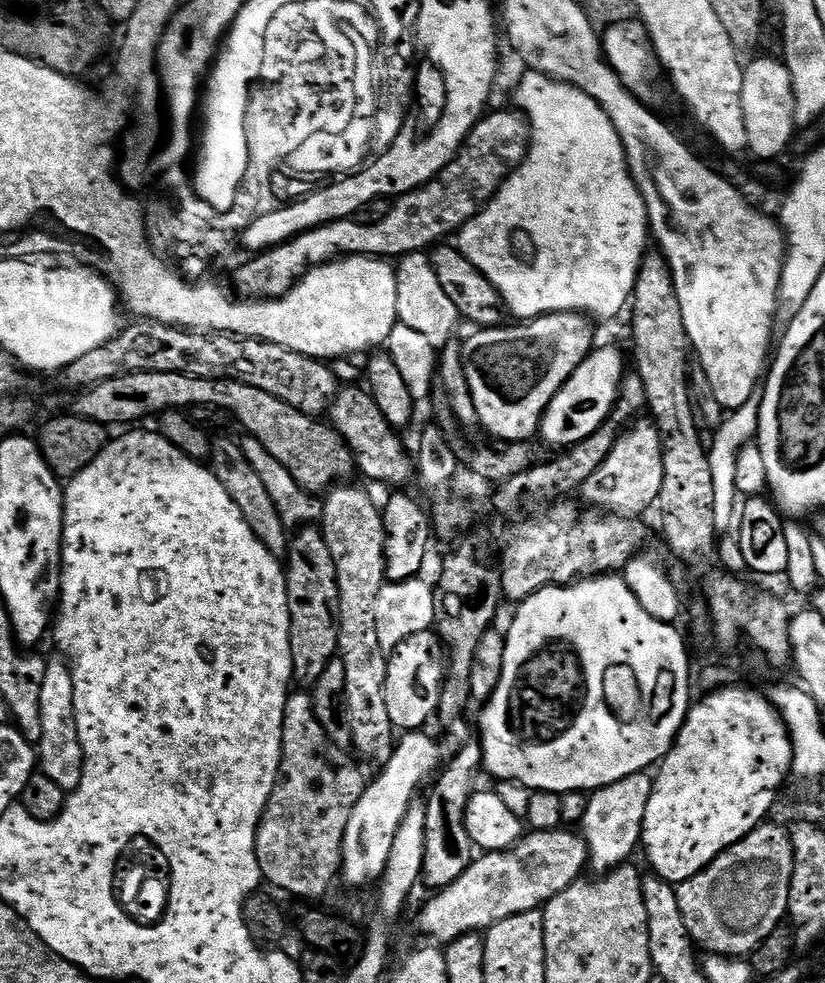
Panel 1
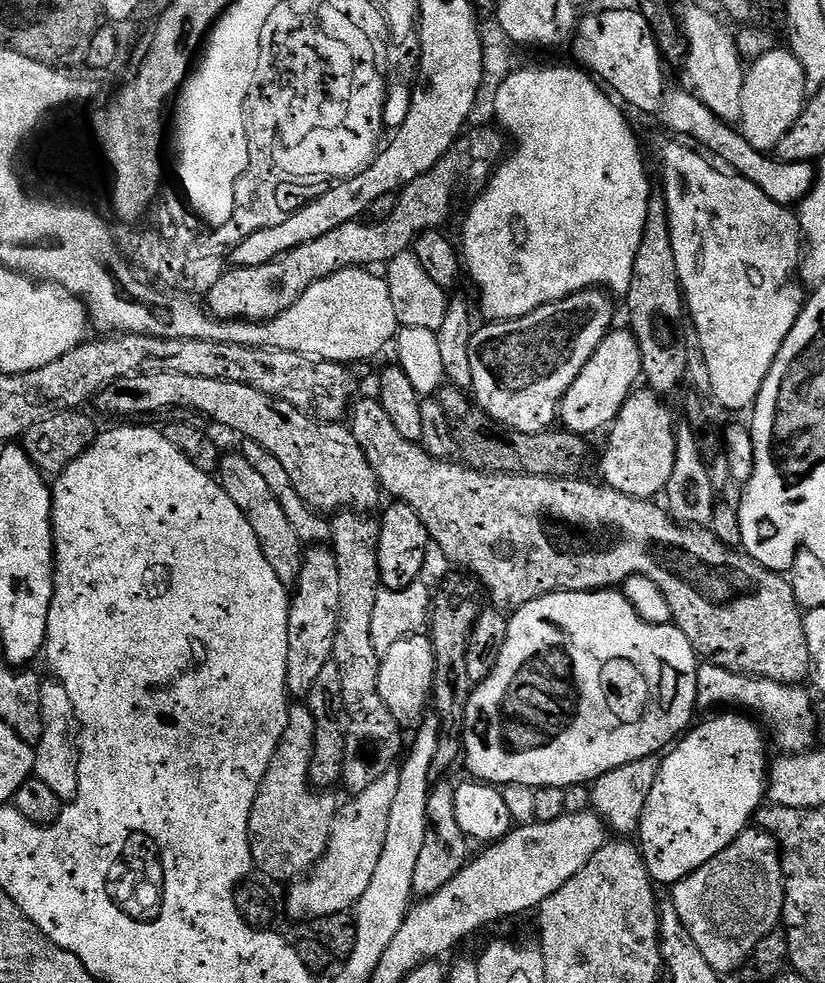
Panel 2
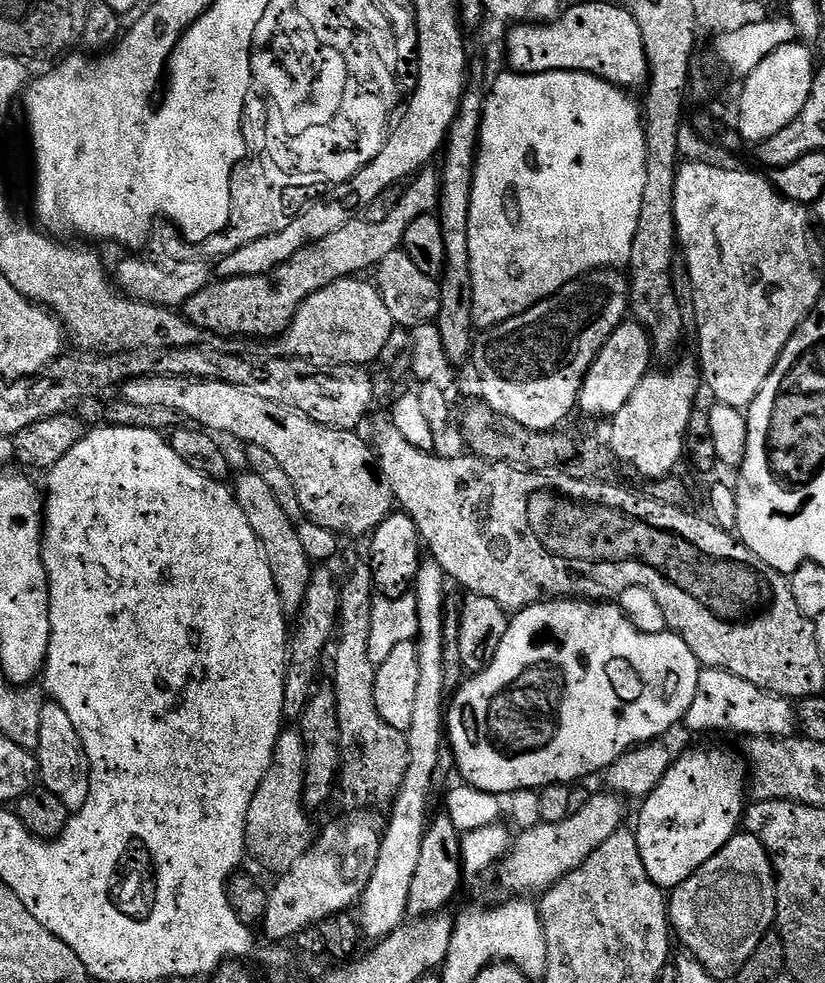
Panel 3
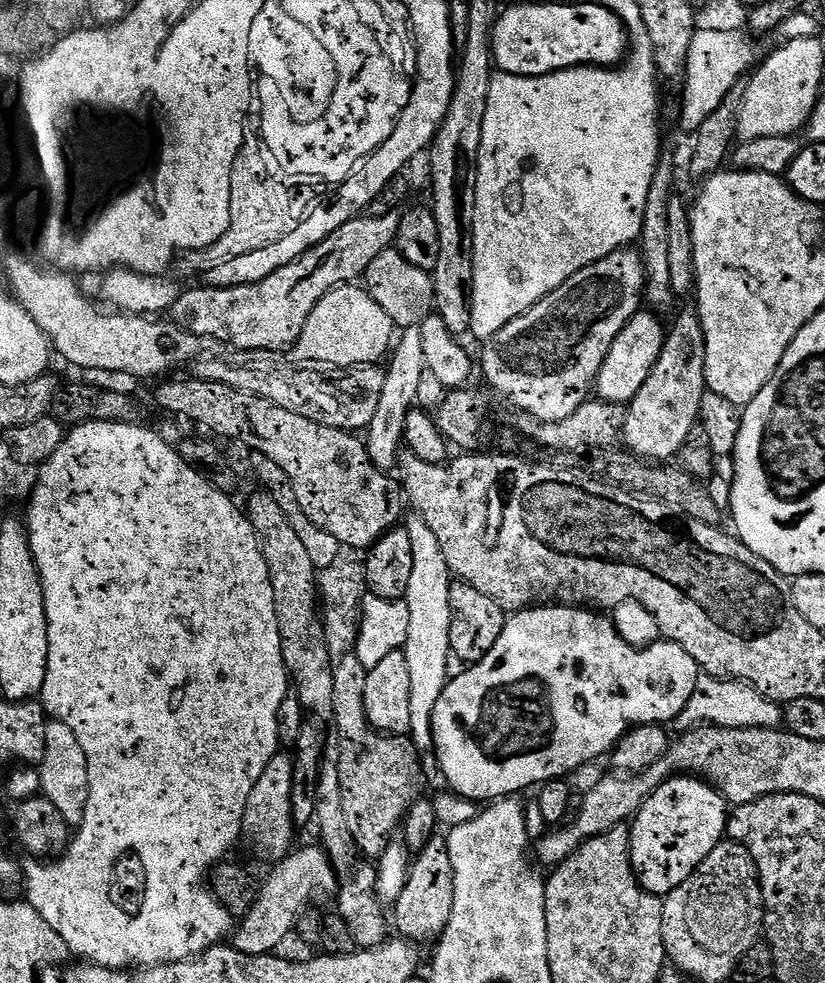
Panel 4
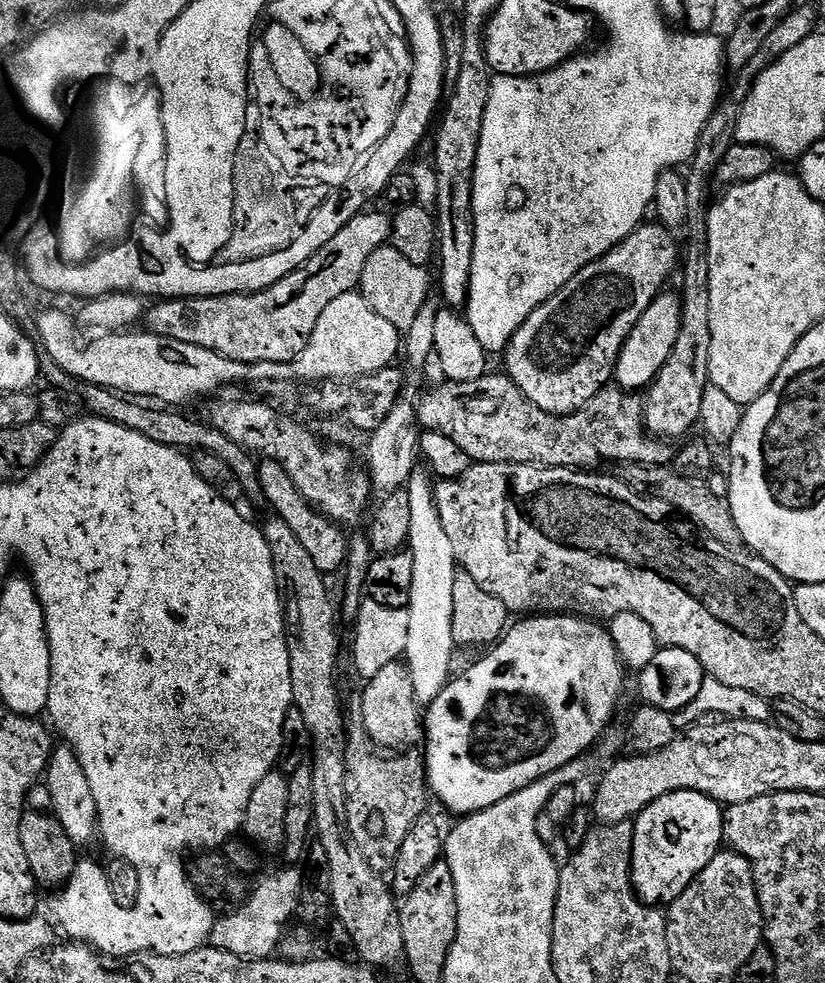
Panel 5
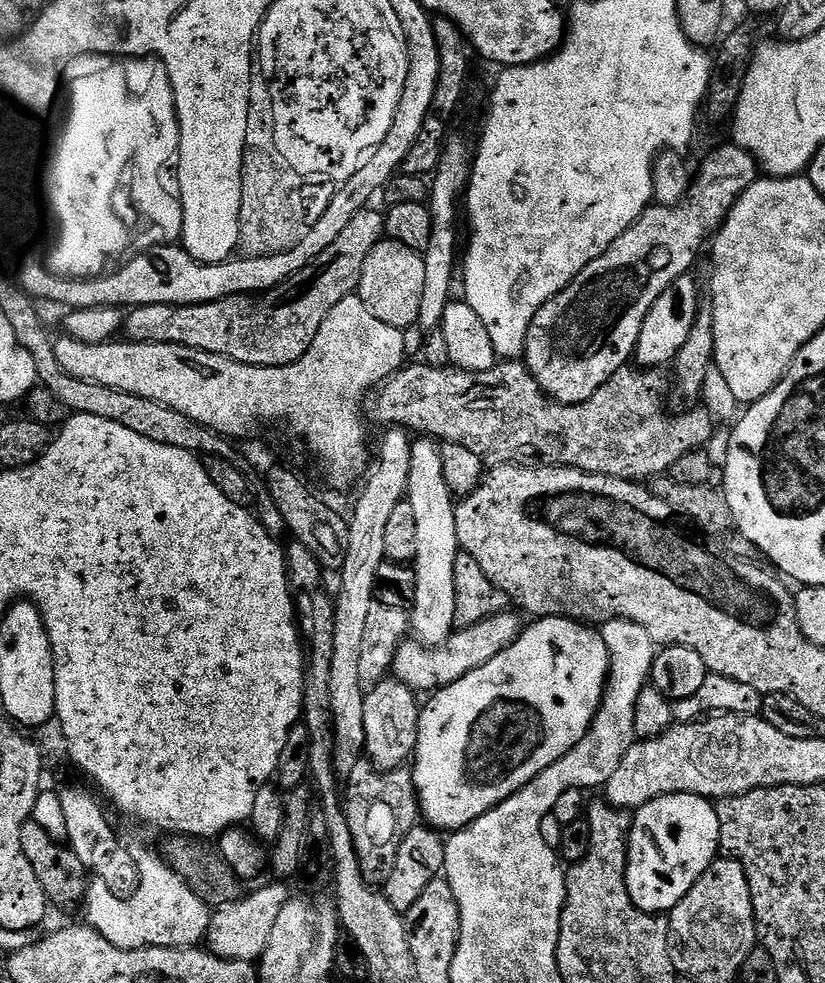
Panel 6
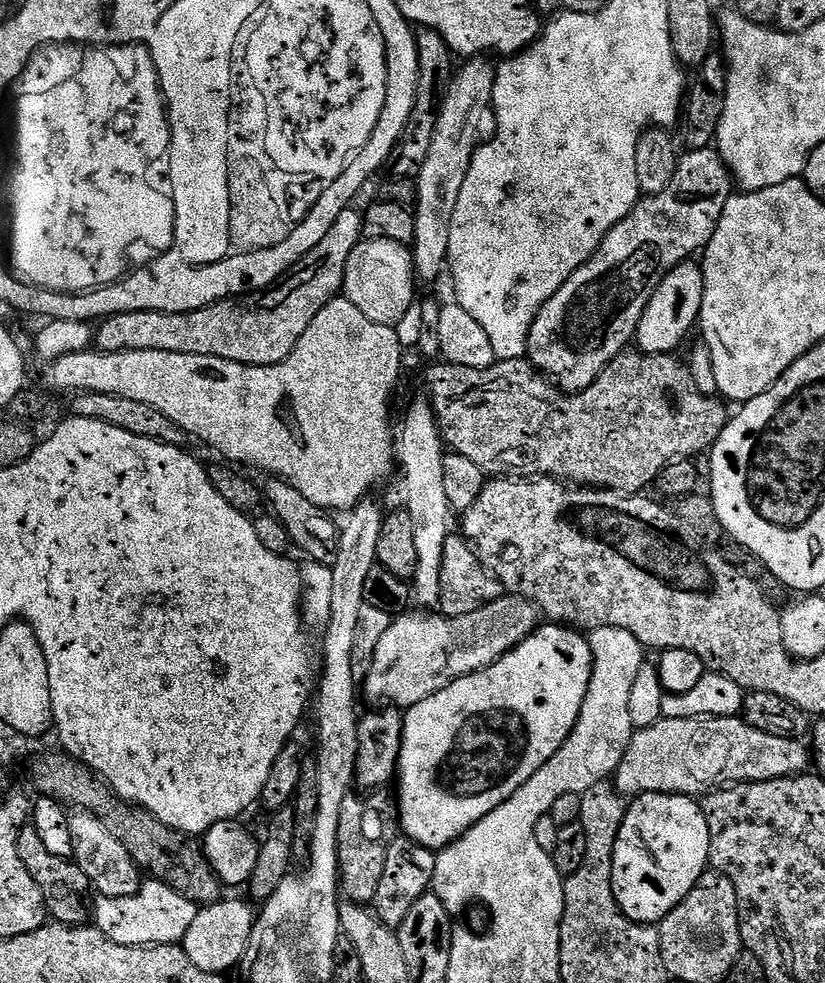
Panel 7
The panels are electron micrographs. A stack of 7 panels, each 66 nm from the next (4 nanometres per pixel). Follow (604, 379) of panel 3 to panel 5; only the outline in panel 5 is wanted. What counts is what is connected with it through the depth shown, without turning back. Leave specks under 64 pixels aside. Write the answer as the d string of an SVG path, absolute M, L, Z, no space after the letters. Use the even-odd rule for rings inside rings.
M661 291L648 309L638 318L634 330L626 338L626 342L620 351L620 357L616 363L614 380L619 387L625 390L647 389L655 380L659 371L667 365L674 344L678 340L680 327L682 326L681 297L674 291Z

